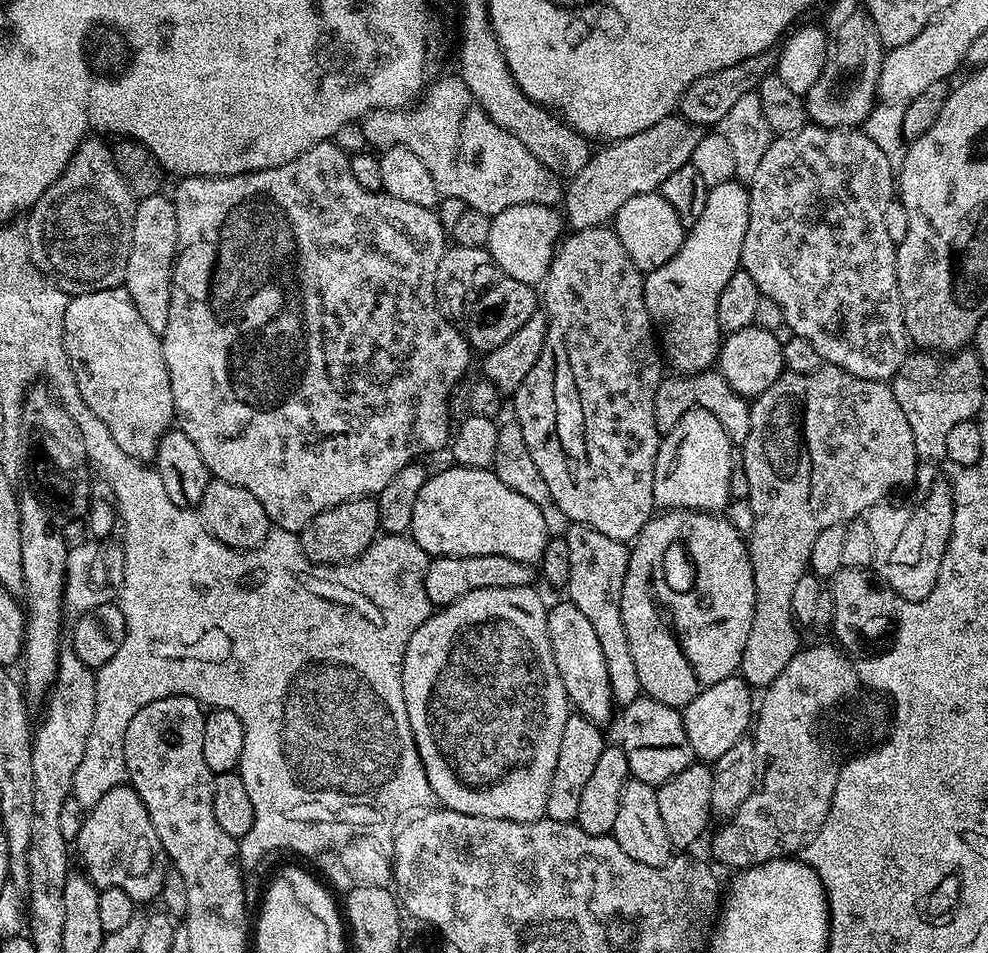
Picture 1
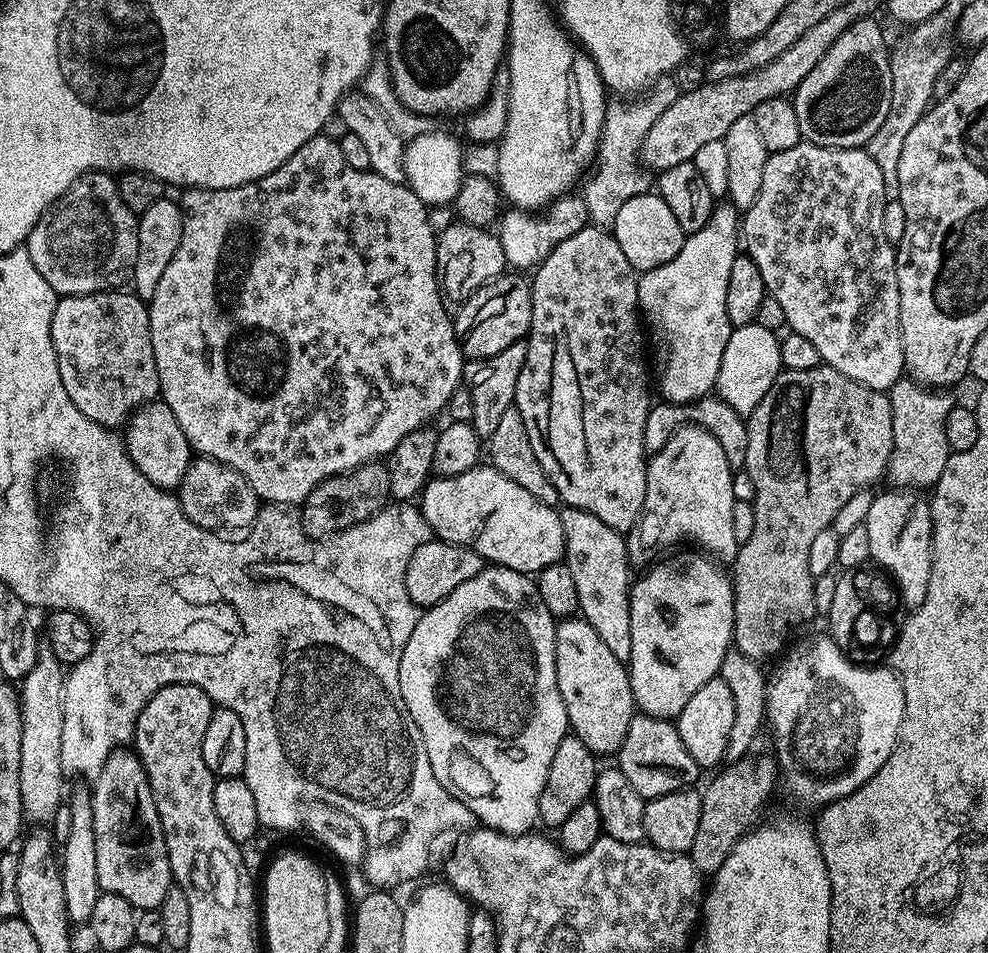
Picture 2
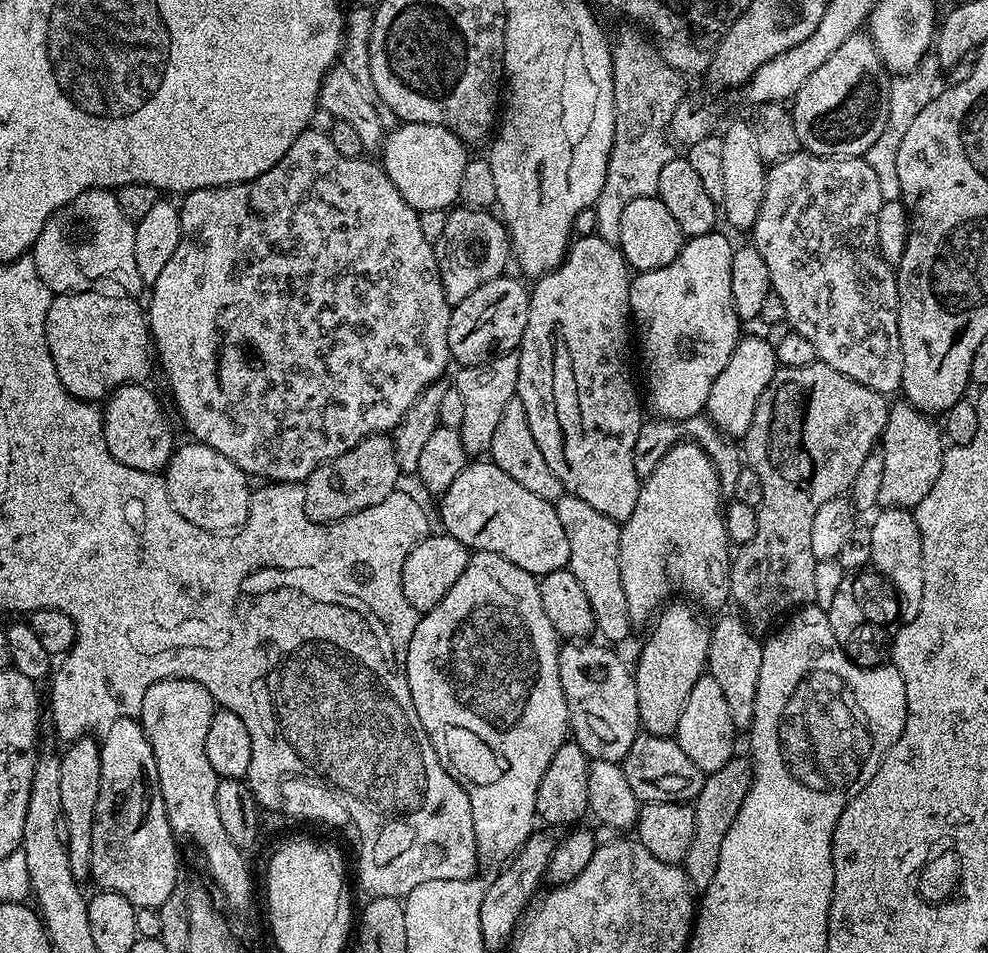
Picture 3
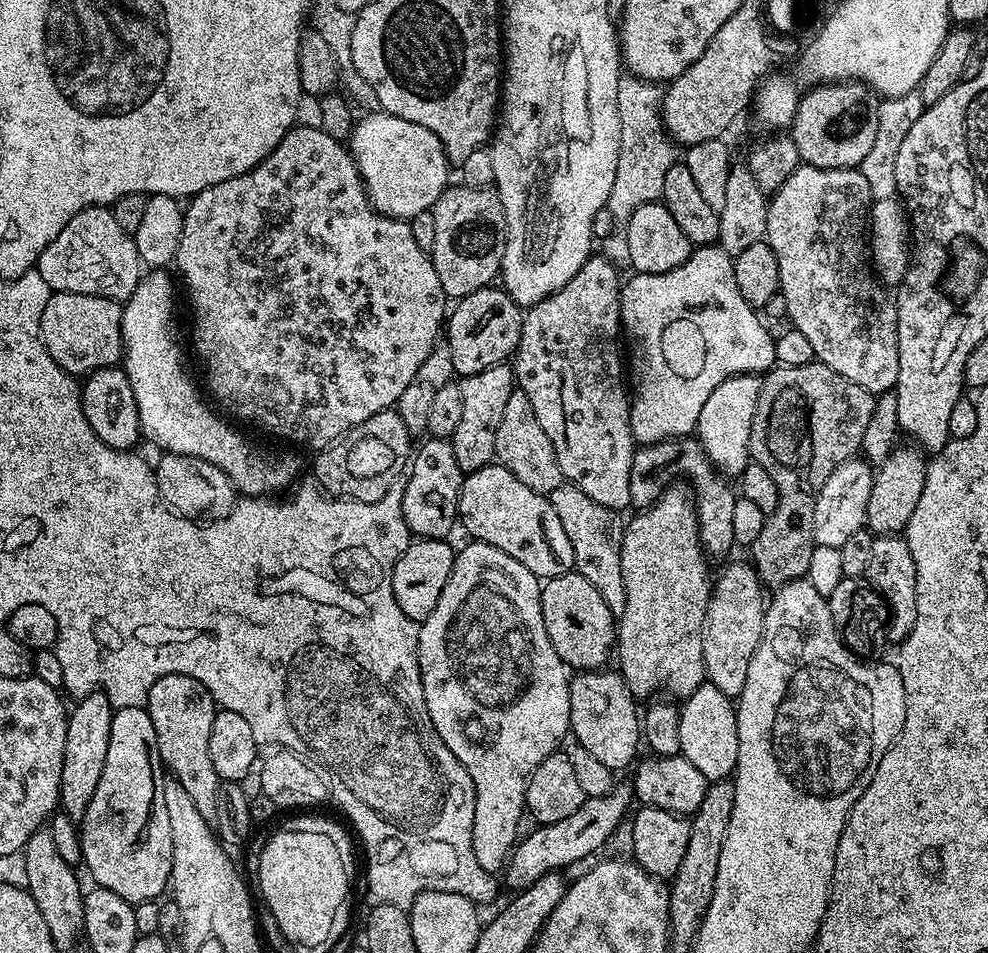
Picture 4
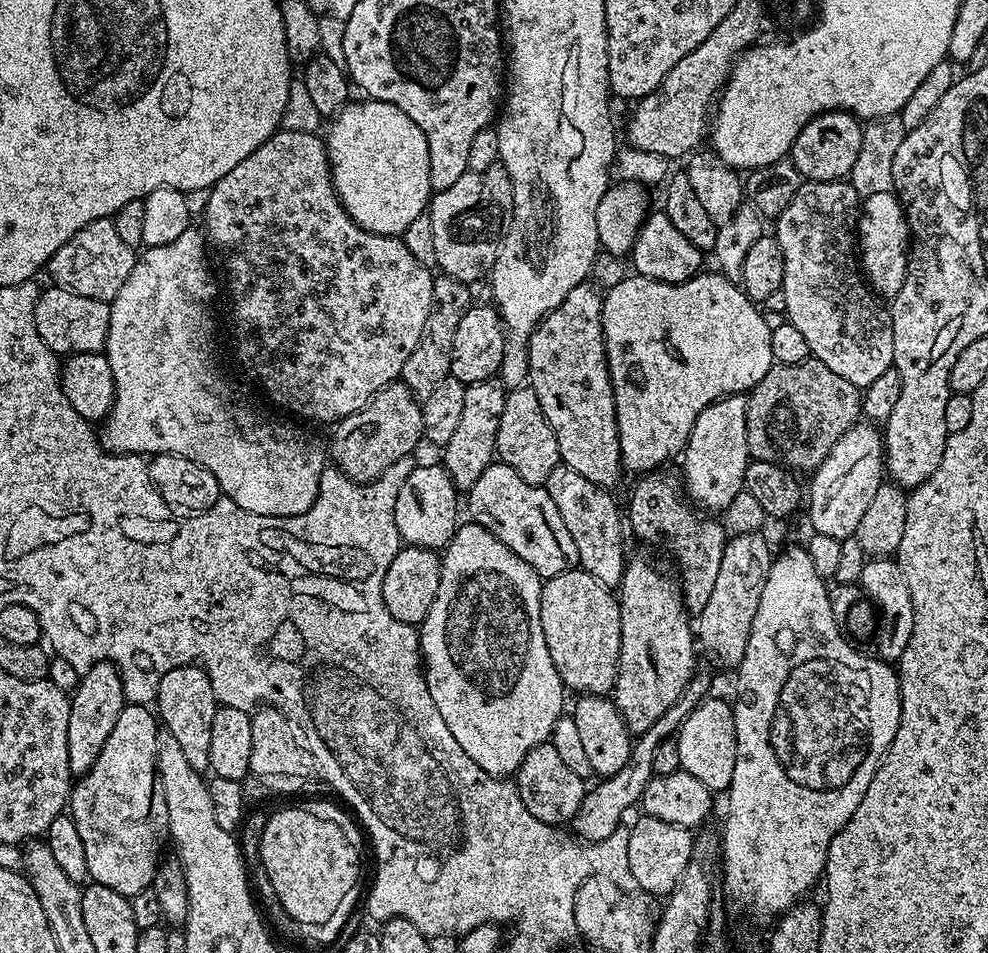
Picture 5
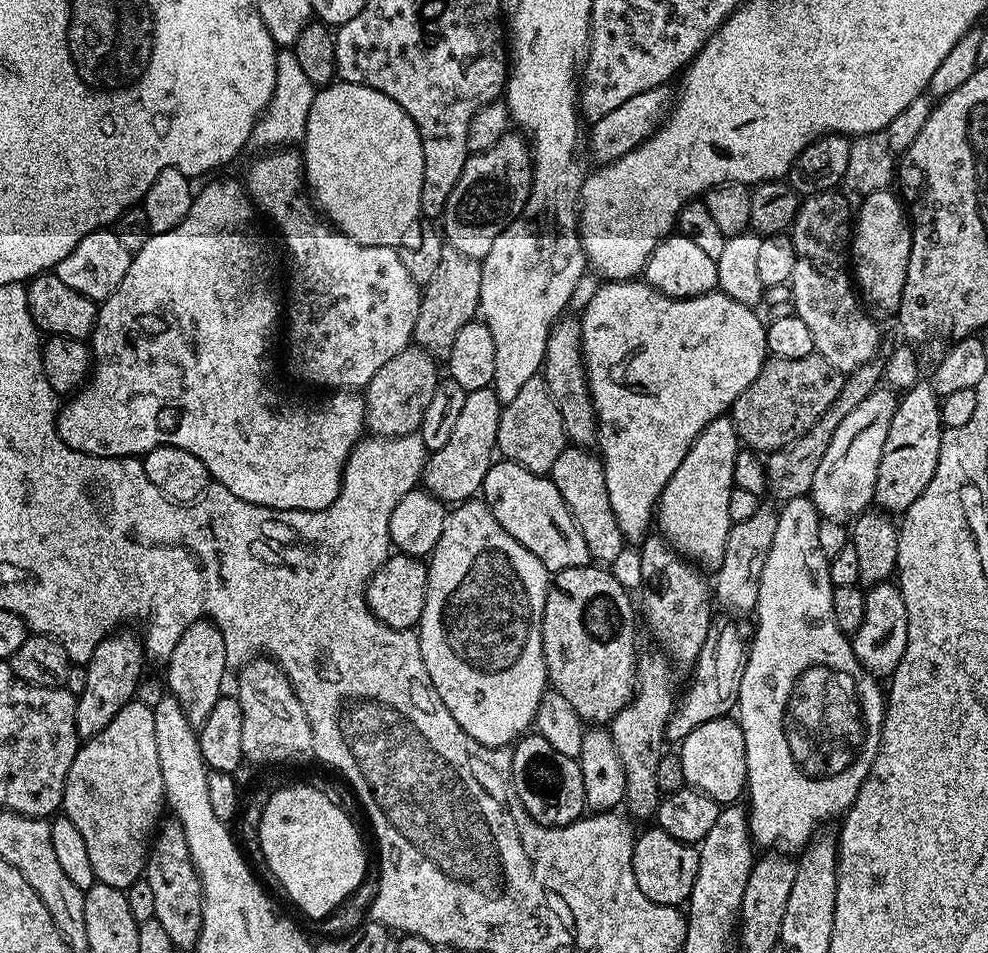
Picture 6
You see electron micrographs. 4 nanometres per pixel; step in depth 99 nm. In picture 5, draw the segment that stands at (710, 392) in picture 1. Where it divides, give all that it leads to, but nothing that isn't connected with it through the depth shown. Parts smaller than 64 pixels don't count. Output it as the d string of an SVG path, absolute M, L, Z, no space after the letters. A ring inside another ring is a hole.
M668 471L646 472L637 479L640 481L633 486L632 493L628 496L628 508L626 504L626 524L631 535L633 532L638 539L645 540L646 543L653 544L656 548L665 548L672 555L672 560L676 563L677 570L680 571L678 583L684 606L689 613L698 614L702 606L706 606L710 593L714 591L718 569L722 566L722 554L726 550L730 536L723 523L715 515L705 514L693 507L685 493L681 477L677 473L675 476L674 473Z

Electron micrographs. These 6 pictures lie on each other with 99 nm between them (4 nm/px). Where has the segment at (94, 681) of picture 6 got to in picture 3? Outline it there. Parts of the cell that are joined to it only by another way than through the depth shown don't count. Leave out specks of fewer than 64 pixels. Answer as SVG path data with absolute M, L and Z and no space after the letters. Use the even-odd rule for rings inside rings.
M85 734L79 740L73 740L60 756L62 775L58 781L62 793L62 832L66 837L66 847L70 860L70 870L78 882L89 879L92 870L92 835L96 821L96 807L98 806L98 790L102 778L100 765L100 746L91 735Z

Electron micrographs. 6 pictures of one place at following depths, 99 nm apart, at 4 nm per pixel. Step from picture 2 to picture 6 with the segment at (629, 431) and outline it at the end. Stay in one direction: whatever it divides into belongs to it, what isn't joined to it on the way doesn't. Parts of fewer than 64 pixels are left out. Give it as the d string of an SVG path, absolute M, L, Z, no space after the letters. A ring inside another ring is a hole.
M576 318L568 319L557 320L550 330L544 351L542 375L550 390L550 398L554 398L554 406L558 406L558 414L562 414L562 426L569 441L576 446L592 446L598 440L598 425L592 395L588 389L584 355L580 353L580 322Z

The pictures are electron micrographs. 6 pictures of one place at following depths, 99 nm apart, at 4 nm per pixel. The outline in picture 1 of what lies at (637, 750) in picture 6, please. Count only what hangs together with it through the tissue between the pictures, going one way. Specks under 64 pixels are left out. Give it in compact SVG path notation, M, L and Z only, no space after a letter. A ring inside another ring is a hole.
M695 408L686 410L682 418L674 426L674 430L663 433L660 449L654 462L654 502L660 510L695 510L720 514L727 509L730 503L730 474L734 465L732 459L734 445L722 430L722 424L710 410Z

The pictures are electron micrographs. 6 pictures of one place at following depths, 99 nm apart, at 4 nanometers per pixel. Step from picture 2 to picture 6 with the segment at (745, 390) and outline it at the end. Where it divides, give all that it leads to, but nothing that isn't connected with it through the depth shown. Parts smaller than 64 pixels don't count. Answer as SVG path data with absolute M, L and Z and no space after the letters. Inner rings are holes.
M731 415L719 416L717 420L710 422L710 426L706 426L706 430L702 430L702 434L698 434L698 438L692 444L686 458L682 458L682 466L678 466L678 470L674 470L674 478L670 478L670 482L666 482L660 495L659 535L663 536L685 560L704 570L719 568L724 557L726 538L733 526L730 518L730 494L734 487L732 479L736 476L736 455L739 452L742 452L742 445L736 436Z

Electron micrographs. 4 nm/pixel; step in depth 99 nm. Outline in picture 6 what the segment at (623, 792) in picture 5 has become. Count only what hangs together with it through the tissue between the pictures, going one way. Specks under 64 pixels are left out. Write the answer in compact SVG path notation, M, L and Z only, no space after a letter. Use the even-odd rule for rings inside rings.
M728 614L713 615L706 642L702 642L702 650L690 669L692 677L688 680L688 689L681 700L679 697L675 701L672 716L664 727L665 739L669 743L678 744L698 730L702 722L714 722L714 718L727 716L735 709L738 690L742 686L742 670L746 670L750 647L750 628L736 620L739 619Z

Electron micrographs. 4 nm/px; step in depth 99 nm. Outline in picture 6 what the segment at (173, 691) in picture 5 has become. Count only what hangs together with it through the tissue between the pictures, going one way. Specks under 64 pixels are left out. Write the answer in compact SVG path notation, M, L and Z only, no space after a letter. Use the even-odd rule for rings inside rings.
M201 618L184 631L182 638L178 638L178 646L174 646L174 654L166 661L168 668L167 691L182 706L182 714L195 729L201 728L206 722L210 710L214 710L214 702L218 702L222 695L220 687L224 684L224 672L229 671L226 662L226 644L222 642L222 634L216 625L207 618Z

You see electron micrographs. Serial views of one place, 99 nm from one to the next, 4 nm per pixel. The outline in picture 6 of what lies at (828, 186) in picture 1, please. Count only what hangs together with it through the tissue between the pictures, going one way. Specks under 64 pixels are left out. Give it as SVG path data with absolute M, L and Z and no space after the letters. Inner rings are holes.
M843 191L819 192L807 197L796 212L792 222L790 235L794 242L794 274L790 281L792 286L791 307L802 322L810 330L816 347L815 355L826 358L830 366L837 368L842 374L852 373L863 363L874 359L880 349L880 328L864 313L865 305L854 287L854 276L850 271L850 245L854 235L854 208L848 205L849 197Z

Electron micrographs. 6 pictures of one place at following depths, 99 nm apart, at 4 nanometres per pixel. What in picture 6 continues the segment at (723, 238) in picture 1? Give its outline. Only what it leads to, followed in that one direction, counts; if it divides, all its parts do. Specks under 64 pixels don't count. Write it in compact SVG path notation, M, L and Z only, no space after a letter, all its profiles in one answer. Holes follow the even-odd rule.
M633 278L631 280L614 280L611 282L601 283L600 289L594 298L591 299L590 304L586 306L583 312L579 313L578 319L580 322L580 353L584 355L584 369L588 375L588 389L592 395L592 405L596 411L596 423L598 425L598 452L604 462L604 473L606 474L606 490L610 494L610 506L614 506L614 518L618 518L618 530L624 535L625 541L635 542L643 541L644 537L649 535L651 526L654 524L654 513L657 511L660 495L666 486L666 482L670 482L670 478L674 478L674 470L678 470L678 466L682 466L682 458L686 458L686 454L691 450L692 444L698 438L698 434L702 434L702 430L706 430L706 426L710 426L710 422L714 422L719 416L725 415L731 409L740 395L746 390L746 386L750 386L750 382L754 382L754 378L758 378L758 374L762 370L765 360L769 359L768 347L766 346L766 324L762 319L756 317L757 309L755 307L743 304L742 302L734 302L734 298L730 298L725 292L714 291L702 294L698 298L686 298L685 300L675 300L666 294L662 294L657 288L651 288L647 282L641 282L639 279Z

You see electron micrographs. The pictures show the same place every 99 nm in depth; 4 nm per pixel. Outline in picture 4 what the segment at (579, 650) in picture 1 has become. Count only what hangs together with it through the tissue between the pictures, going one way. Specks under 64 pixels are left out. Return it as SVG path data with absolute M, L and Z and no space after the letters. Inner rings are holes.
M580 670L571 677L568 686L570 732L575 743L586 746L586 750L590 750L590 754L594 754L602 766L619 770L637 759L636 747L642 744L642 716L638 708L636 712L637 697L626 686L624 677L619 671L608 671Z

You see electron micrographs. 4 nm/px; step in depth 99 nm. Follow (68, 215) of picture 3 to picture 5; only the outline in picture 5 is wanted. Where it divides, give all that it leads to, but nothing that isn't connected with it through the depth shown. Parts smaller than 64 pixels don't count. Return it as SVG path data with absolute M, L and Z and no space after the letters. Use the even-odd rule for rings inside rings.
M111 219L92 220L78 234L70 238L49 258L46 272L53 276L55 283L61 288L68 288L74 294L82 294L86 298L98 298L111 302L122 290L122 282L130 278L130 270L134 270L137 253L122 238L118 238L118 230L114 230Z

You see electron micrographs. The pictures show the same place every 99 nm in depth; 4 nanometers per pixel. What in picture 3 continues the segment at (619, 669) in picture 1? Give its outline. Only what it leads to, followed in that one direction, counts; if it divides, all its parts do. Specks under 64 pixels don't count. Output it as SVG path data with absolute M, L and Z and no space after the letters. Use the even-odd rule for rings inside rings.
M559 496L554 501L558 522L562 522L562 530L566 530L566 542L570 542L570 558L567 569L578 578L582 590L586 590L586 598L590 598L590 608L594 610L596 619L595 631L605 636L603 639L624 640L634 631L630 618L630 606L626 606L626 590L622 590L622 574L620 573L620 524L606 518L582 502L582 498Z

